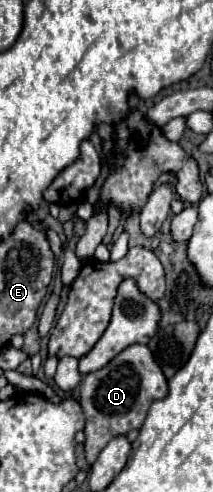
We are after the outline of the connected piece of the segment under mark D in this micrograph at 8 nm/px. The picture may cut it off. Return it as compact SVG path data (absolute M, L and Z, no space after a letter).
M133 344L117 354L105 368L91 372L81 382L81 408L85 412L85 454L93 464L101 448L115 436L139 428L153 400L167 396L167 378L145 344Z

